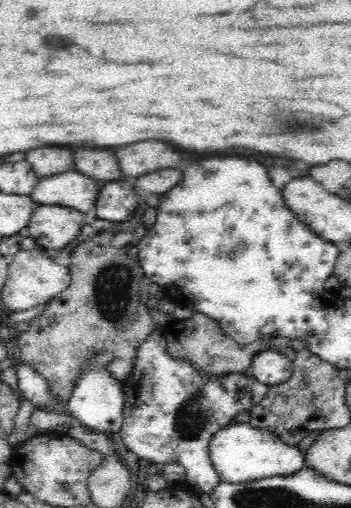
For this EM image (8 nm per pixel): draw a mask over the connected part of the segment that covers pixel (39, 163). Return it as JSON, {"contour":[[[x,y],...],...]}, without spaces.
{"contour":[[[39,147],[27,153],[27,163],[33,163],[33,171],[37,171],[37,177],[46,178],[69,171],[73,167],[73,155],[69,149]]]}

